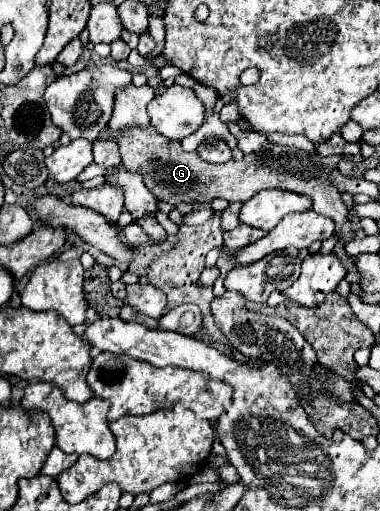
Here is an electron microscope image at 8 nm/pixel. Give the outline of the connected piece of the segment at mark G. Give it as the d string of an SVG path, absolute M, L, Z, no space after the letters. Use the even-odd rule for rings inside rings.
M152 125L146 129L132 127L124 131L110 131L108 127L102 131L100 139L104 141L116 141L122 155L122 165L132 171L140 173L144 177L146 187L160 199L170 205L180 203L210 203L216 197L226 199L228 203L234 201L248 201L262 189L284 189L308 195L314 201L314 211L328 215L336 223L336 233L344 245L354 239L354 223L350 221L350 211L340 199L338 187L330 181L330 173L338 169L338 155L322 157L322 155L310 155L302 149L280 145L280 143L266 143L260 151L246 153L240 161L230 159L226 163L208 163L198 157L196 151L188 153L182 149L180 141L170 141L162 137ZM136 131L140 131L136 135Z

